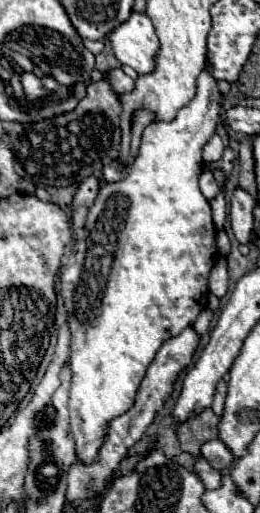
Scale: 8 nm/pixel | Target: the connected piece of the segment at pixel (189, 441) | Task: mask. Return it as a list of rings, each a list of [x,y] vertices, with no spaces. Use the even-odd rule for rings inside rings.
[[[205,409],[195,419],[181,423],[177,427],[177,437],[181,441],[181,449],[191,453],[195,459],[199,459],[201,457],[201,445],[219,437],[217,423],[219,423],[219,417],[211,409]]]

